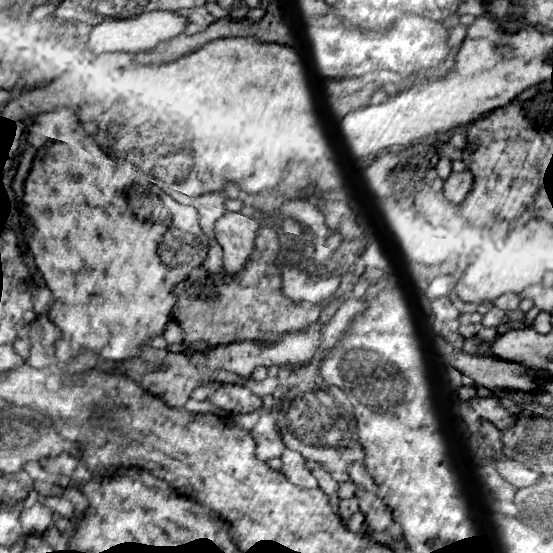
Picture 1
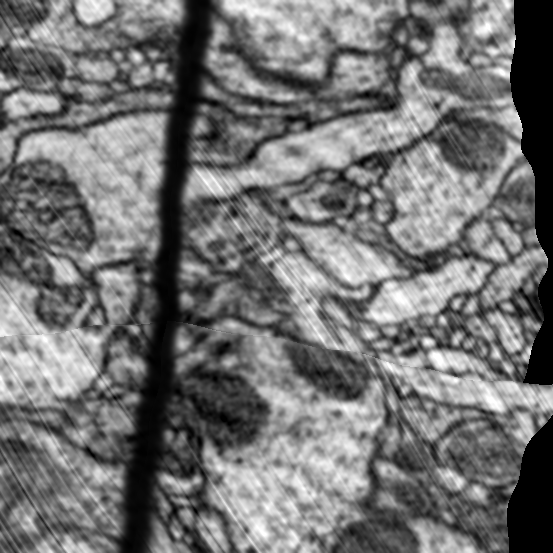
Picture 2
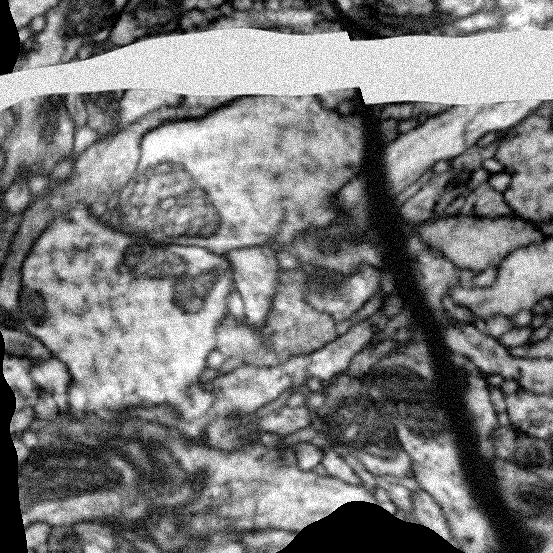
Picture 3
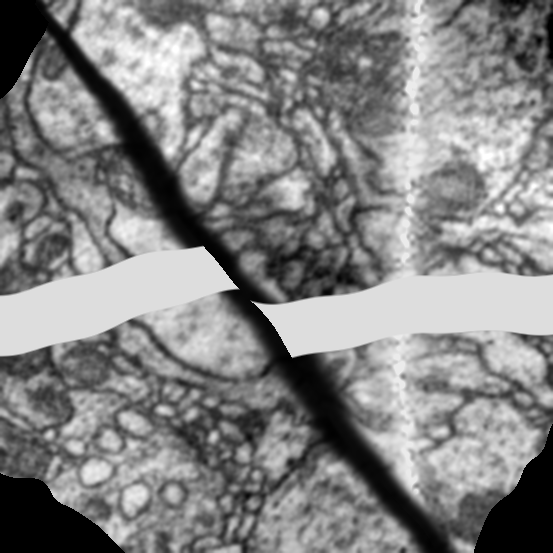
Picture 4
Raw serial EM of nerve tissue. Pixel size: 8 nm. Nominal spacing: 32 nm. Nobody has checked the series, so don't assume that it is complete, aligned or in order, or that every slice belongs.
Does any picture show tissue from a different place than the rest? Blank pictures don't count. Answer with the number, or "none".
none

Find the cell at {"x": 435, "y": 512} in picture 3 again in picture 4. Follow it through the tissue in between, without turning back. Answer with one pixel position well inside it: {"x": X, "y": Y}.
{"x": 441, "y": 11}

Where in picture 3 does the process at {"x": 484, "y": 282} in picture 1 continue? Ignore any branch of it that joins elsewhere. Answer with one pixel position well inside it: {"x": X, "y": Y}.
{"x": 529, "y": 275}

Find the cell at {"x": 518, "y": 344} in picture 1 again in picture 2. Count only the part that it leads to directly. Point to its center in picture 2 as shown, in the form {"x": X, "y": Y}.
{"x": 448, "y": 361}

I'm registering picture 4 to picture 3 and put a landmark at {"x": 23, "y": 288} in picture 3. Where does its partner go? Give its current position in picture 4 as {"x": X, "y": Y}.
{"x": 34, "y": 79}

